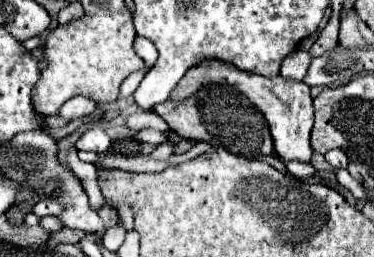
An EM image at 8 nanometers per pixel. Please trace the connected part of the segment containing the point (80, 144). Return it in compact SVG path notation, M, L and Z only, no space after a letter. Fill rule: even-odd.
M94 126L82 134L82 138L76 142L78 150L88 150L88 152L98 152L104 154L110 148L110 138L102 126Z

